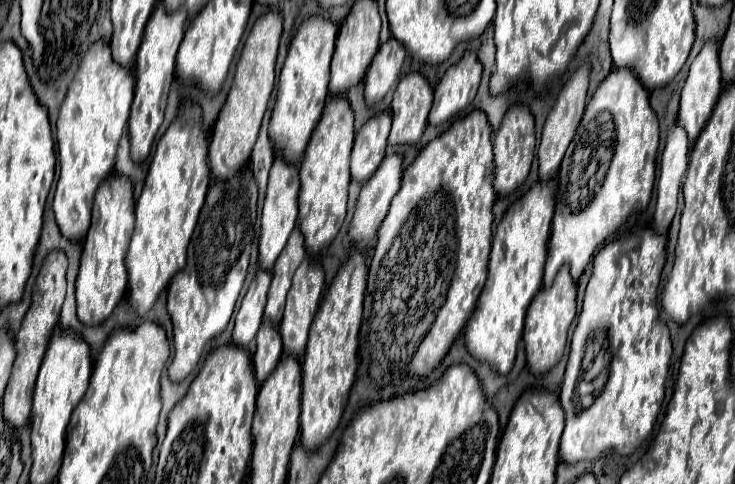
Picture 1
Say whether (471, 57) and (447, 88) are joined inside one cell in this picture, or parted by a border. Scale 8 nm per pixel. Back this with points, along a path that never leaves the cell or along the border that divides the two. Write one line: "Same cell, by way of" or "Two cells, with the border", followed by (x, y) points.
Same cell, by way of (463, 78)

